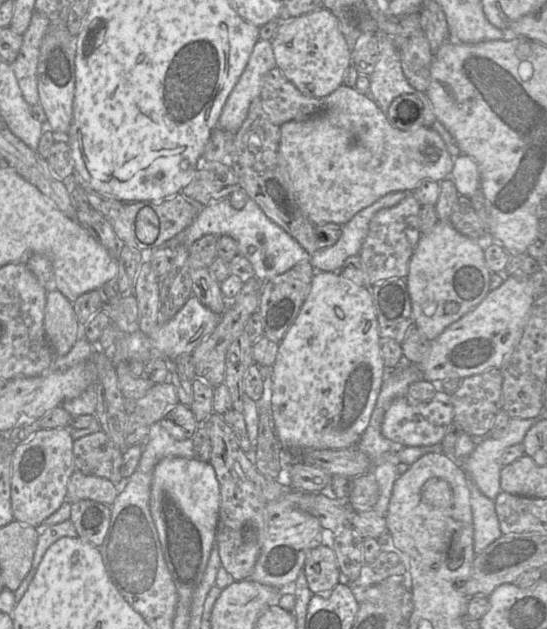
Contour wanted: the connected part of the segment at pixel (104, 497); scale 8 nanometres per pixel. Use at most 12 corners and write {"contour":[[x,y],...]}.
{"contour":[[75,470],[66,501],[111,506],[118,488],[106,478]]}

